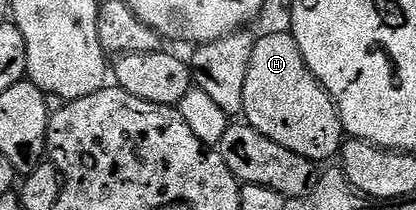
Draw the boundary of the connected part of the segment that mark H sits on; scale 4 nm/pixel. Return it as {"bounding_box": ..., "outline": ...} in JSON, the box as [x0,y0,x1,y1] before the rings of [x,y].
{"bounding_box":[241,30,345,165],"outline":[[[286,30],[271,31],[268,35],[260,34],[256,38],[253,57],[249,57],[249,73],[245,73],[245,97],[241,115],[250,127],[257,129],[257,133],[265,133],[269,141],[285,145],[285,149],[311,160],[315,165],[326,159],[334,160],[345,142],[343,122],[335,103],[327,90],[319,84],[317,77],[313,77],[305,65],[305,57],[301,57],[297,41]]]}

